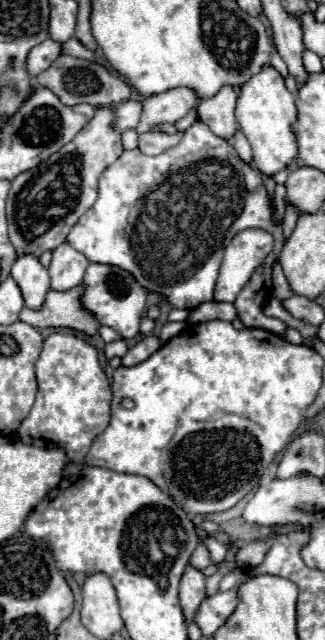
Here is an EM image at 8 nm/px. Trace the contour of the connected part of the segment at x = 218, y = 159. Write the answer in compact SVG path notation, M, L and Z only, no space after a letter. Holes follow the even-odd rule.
M202 123L192 127L198 129L198 137L190 137L192 141L184 141L156 157L144 155L140 149L126 149L100 177L96 199L100 205L108 205L108 193L116 193L116 189L124 189L124 185L128 185L128 189L140 185L140 193L144 193L144 197L132 205L128 225L120 231L128 237L128 249L132 249L132 253L124 253L124 269L132 273L144 289L168 297L176 309L192 309L214 297L224 245L230 243L238 231L260 227L272 233L276 243L272 253L254 271L254 277L238 293L234 307L246 327L260 327L284 337L286 325L262 313L264 297L268 299L272 295L272 267L286 243L282 221L272 221L276 209L272 195L262 183L262 173L244 163L230 141L216 137ZM204 163L206 183L198 183L198 179L176 181L178 175L198 177Z

